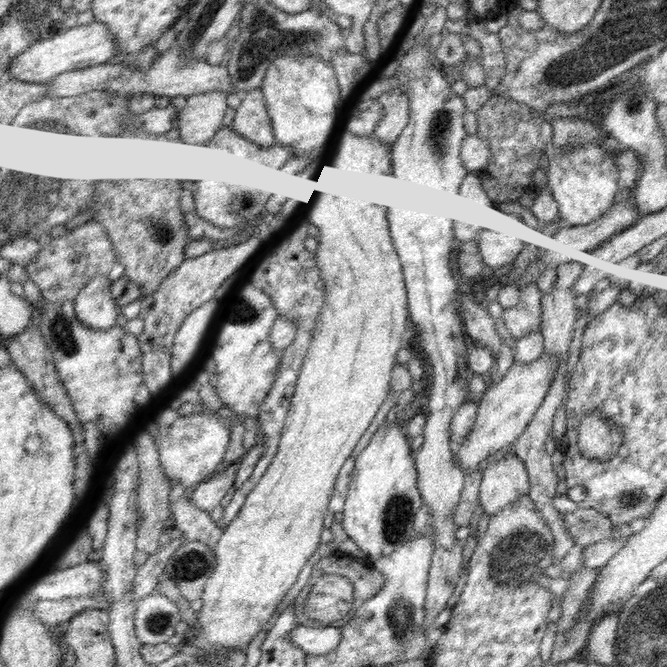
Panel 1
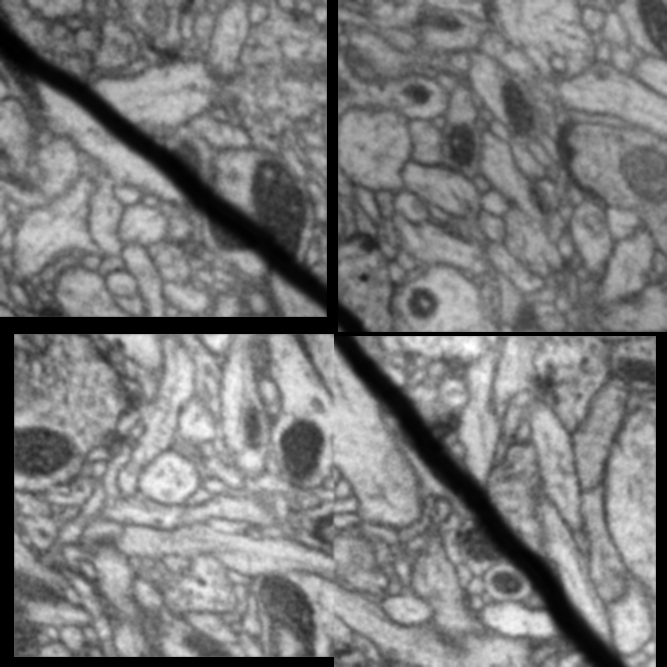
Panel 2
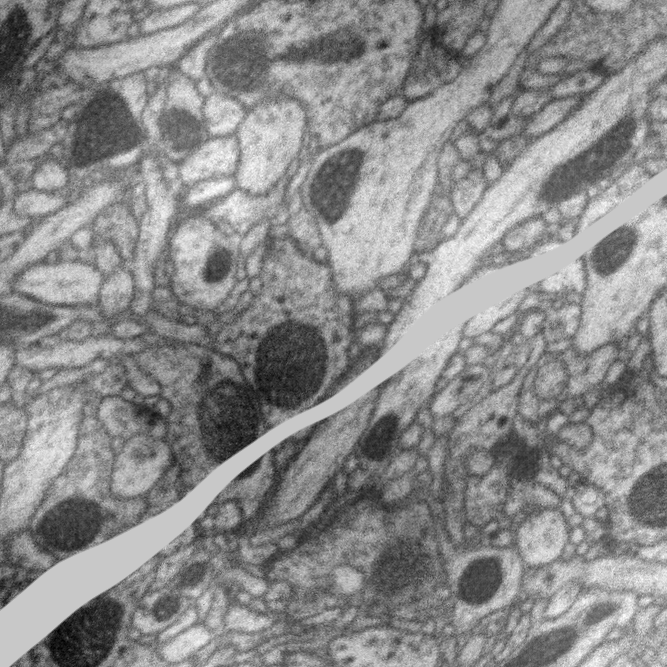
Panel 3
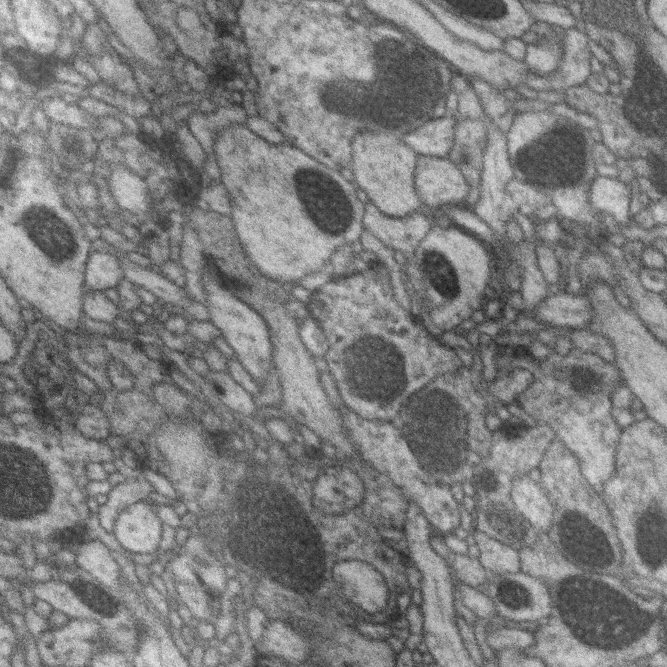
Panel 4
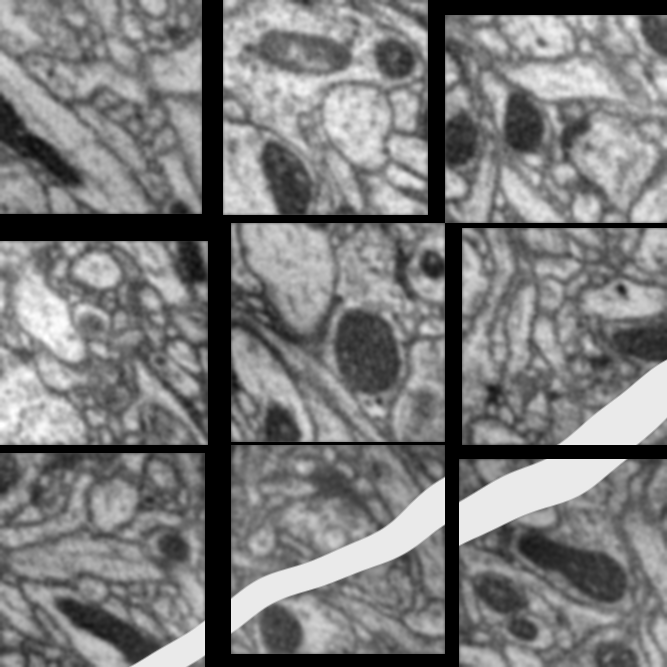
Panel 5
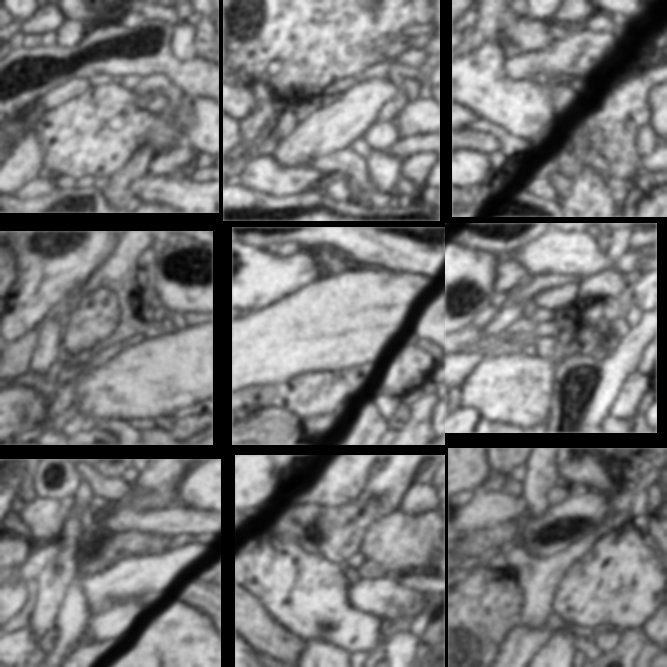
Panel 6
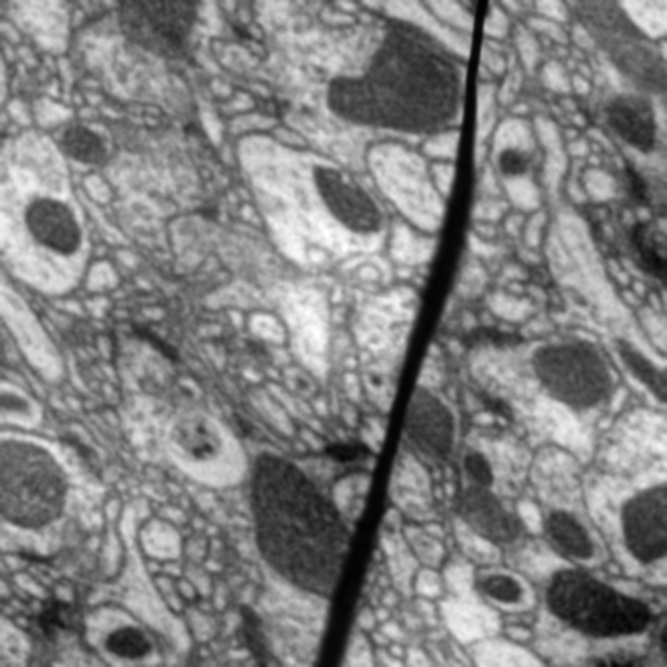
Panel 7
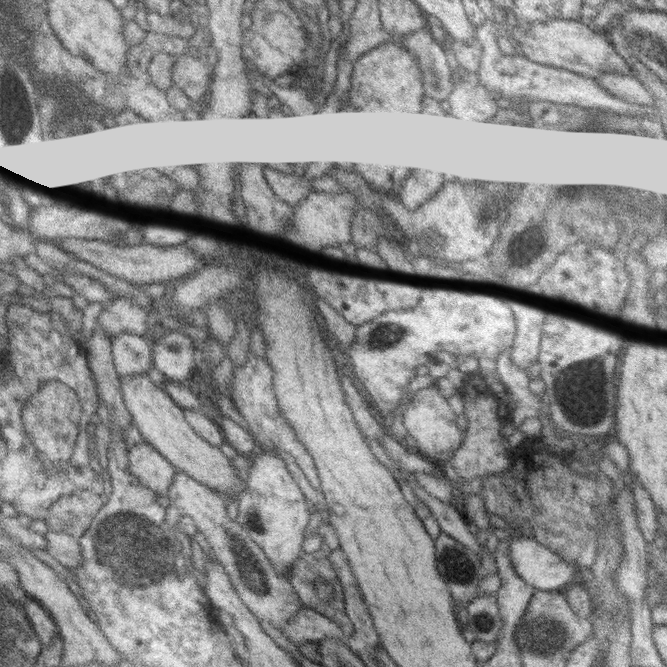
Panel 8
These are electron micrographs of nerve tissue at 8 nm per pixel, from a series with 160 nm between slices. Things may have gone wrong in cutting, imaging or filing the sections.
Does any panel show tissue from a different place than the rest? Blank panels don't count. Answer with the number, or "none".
none

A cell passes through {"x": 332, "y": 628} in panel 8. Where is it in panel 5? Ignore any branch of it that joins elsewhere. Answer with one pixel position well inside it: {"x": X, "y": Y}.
{"x": 437, "y": 620}

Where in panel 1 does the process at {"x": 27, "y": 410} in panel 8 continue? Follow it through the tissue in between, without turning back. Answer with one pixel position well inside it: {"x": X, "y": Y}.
{"x": 595, "y": 438}

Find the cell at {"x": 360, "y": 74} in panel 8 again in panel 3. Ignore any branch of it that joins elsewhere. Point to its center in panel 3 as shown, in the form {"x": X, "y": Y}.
{"x": 271, "y": 136}

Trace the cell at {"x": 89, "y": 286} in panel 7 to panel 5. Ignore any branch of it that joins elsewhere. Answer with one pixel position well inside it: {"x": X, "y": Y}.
{"x": 99, "y": 271}

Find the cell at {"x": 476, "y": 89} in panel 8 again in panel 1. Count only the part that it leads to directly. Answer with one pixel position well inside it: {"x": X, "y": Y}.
{"x": 203, "y": 117}

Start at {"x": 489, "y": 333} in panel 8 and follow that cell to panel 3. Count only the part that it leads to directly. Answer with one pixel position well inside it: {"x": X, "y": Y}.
{"x": 205, "y": 262}

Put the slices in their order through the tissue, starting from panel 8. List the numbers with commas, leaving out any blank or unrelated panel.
8, 1, 6, 2, 5, 3, 4, 7

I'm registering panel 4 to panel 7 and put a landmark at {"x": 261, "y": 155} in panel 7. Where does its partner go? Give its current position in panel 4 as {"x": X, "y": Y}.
{"x": 249, "y": 152}

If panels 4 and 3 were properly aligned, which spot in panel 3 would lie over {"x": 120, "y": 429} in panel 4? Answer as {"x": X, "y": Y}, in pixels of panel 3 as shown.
{"x": 555, "y": 443}

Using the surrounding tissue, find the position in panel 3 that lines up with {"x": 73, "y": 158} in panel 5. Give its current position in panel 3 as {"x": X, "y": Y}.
{"x": 555, "y": 170}

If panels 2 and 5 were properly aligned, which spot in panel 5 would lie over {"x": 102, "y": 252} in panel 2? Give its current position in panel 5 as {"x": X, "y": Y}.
{"x": 72, "y": 289}

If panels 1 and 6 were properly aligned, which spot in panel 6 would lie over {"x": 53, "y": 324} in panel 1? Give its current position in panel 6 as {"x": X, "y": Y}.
{"x": 335, "y": 627}

